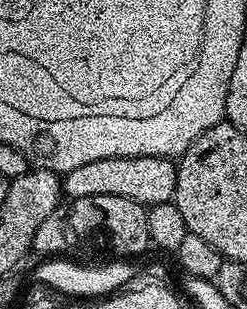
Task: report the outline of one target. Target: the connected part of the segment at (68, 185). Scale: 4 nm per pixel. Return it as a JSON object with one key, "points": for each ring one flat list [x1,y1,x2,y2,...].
{"points":[[140,156,139,158,99,158,99,162,87,162,83,166,75,166,75,170,64,173,63,192,70,201,87,198,95,194,115,194,115,198,131,198,131,202,139,202,146,206,168,204,175,194,177,181,176,163,168,156]]}

